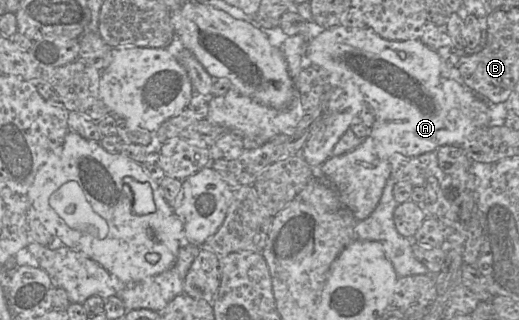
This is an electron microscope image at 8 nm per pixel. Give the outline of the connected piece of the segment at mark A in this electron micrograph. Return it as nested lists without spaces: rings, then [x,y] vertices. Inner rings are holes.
[[[338,25],[317,30],[307,42],[305,56],[311,65],[321,70],[321,76],[326,81],[352,81],[375,110],[375,122],[362,143],[348,153],[331,156],[319,168],[358,221],[370,216],[378,205],[396,158],[416,157],[444,145],[461,146],[474,131],[490,126],[489,103],[454,79],[441,56],[420,39],[392,41],[382,38],[368,27]]]

